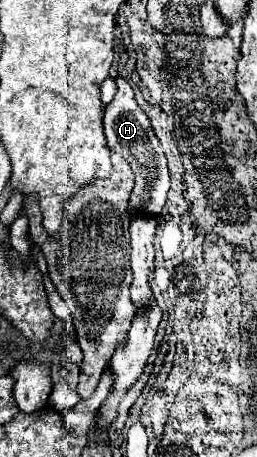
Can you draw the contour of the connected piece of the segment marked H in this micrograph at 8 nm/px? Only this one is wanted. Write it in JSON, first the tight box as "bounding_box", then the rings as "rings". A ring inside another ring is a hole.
{"bounding_box":[104,77,170,215],"rings":[[[116,77],[118,93],[114,95],[112,103],[104,111],[104,133],[108,147],[118,151],[128,165],[132,167],[132,173],[136,177],[136,185],[130,197],[130,205],[136,205],[138,209],[144,209],[148,215],[160,215],[162,205],[166,203],[166,193],[170,189],[170,177],[168,177],[168,165],[166,155],[160,149],[160,143],[156,135],[152,133],[150,139],[150,121],[146,113],[140,109],[140,105],[134,99],[132,85],[124,77]]]}

